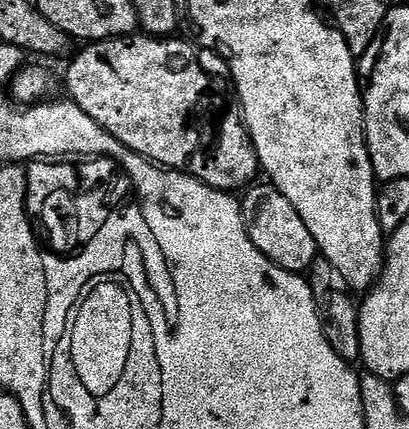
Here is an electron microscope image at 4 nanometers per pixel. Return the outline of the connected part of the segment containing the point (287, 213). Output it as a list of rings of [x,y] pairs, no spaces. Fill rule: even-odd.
[[[271,183],[253,184],[241,200],[244,225],[250,235],[251,242],[271,262],[289,270],[291,273],[303,274],[311,270],[313,263],[319,258],[319,249],[314,242],[314,235],[303,222],[298,211]]]

